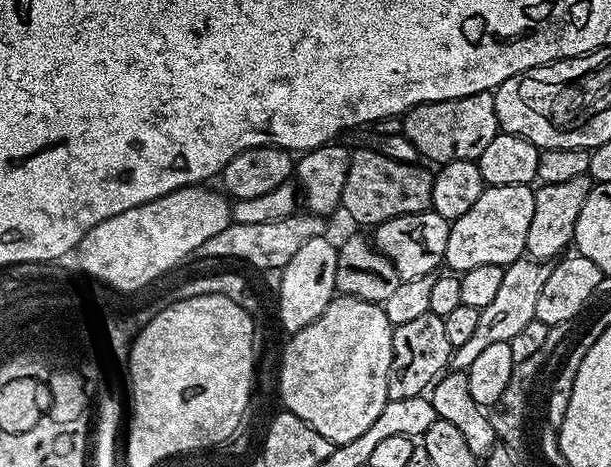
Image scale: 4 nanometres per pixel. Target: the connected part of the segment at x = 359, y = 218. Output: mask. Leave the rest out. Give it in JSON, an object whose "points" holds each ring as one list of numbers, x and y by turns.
{"points":[[359,150,352,155,349,174,345,178,342,211,347,211,359,224,374,226,401,214,426,212,431,206,432,173,418,163,402,164,385,158,374,150]]}

